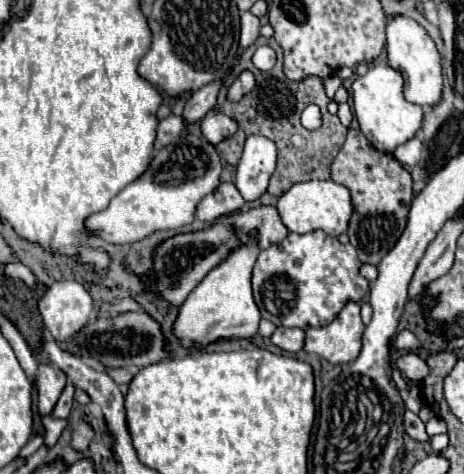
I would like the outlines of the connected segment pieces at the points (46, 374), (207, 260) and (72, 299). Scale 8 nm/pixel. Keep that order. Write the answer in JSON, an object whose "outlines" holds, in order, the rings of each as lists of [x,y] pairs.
{"outlines":[[[[40,363],[38,365],[38,379],[36,379],[36,391],[38,391],[38,409],[44,415],[50,415],[54,409],[54,403],[58,401],[58,395],[62,393],[62,387],[66,385],[66,375],[62,369],[54,365]]],[[[262,205],[250,211],[238,211],[226,217],[220,217],[210,229],[204,231],[194,231],[194,233],[184,233],[184,235],[174,235],[172,239],[166,239],[156,255],[154,255],[154,279],[146,279],[146,287],[150,291],[160,293],[168,303],[172,305],[182,305],[190,291],[206,277],[208,271],[212,271],[226,255],[234,249],[246,243],[250,231],[256,229],[260,237],[260,247],[266,249],[278,241],[282,241],[288,233],[286,225],[282,223],[278,211],[274,205]]],[[[60,281],[48,287],[38,307],[46,329],[56,341],[64,343],[90,321],[94,301],[78,281]]]]}

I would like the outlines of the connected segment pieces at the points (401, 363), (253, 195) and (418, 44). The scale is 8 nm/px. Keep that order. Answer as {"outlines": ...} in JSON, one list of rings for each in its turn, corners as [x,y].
{"outlines":[[[[416,352],[402,355],[402,357],[396,361],[396,369],[398,369],[400,373],[404,373],[404,377],[406,377],[408,381],[412,381],[414,385],[418,385],[418,383],[424,379],[424,375],[428,373],[426,361],[422,361]]],[[[248,135],[246,143],[244,143],[244,153],[242,153],[238,169],[236,169],[236,187],[238,187],[240,195],[246,201],[254,201],[262,193],[266,193],[268,179],[274,173],[274,169],[276,169],[276,145],[262,135]]],[[[388,15],[386,17],[386,51],[388,63],[396,71],[404,75],[404,95],[410,103],[420,105],[438,105],[442,99],[442,67],[440,67],[440,53],[426,33],[426,29],[406,15]]]]}

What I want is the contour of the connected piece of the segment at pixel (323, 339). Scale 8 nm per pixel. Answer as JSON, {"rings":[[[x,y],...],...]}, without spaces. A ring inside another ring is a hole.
{"rings":[[[346,303],[346,307],[330,325],[306,329],[304,349],[324,357],[332,365],[350,363],[360,353],[362,331],[364,323],[360,319],[360,307],[356,303]]]}

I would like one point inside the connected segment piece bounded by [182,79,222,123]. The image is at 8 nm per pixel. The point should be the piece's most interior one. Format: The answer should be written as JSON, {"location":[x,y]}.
{"location":[203,100]}

